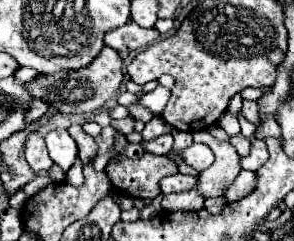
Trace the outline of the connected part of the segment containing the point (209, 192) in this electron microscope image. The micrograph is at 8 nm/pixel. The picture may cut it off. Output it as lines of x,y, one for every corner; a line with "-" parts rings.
207,131
193,133
193,139
199,141
199,143
207,143
213,149
213,153
215,153
215,163
209,169
199,173
197,191
205,199
225,195
229,185
237,179
237,175
241,171
239,169
239,159
241,157
237,155
237,151
235,151
235,147
231,143
217,141

